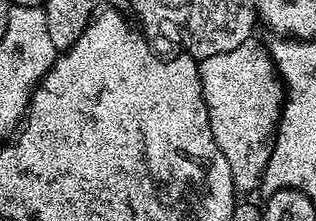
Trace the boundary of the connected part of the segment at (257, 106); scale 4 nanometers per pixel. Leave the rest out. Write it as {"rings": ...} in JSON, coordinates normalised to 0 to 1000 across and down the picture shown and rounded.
{"rings":[[[804,176],[763,190],[750,226],[712,226],[674,244],[636,276],[642,348],[642,425],[661,457],[668,584],[674,624],[712,697],[712,733],[725,733],[725,769],[737,787],[747,873],[794,869],[832,828],[839,751],[851,751],[858,683],[870,656],[870,602],[883,593],[883,529],[902,466],[902,403],[883,353],[883,321],[858,276],[858,240],[842,213],[807,199]]]}

